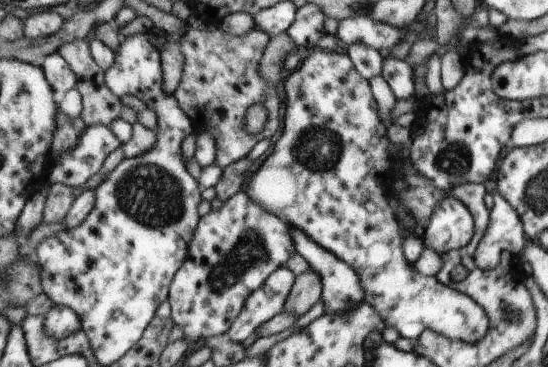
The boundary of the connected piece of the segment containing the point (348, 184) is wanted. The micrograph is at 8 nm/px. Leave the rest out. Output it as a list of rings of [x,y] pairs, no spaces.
[[[319,49],[305,52],[302,54],[302,58],[297,67],[290,71],[290,75],[281,85],[286,102],[286,112],[284,112],[284,120],[282,120],[282,134],[280,134],[280,138],[275,139],[270,145],[269,151],[267,151],[255,167],[249,171],[242,190],[244,190],[254,202],[257,202],[258,206],[262,207],[262,210],[267,210],[270,214],[277,215],[279,219],[282,219],[285,223],[289,224],[289,226],[293,226],[296,230],[304,232],[312,242],[318,243],[318,246],[330,251],[330,254],[333,254],[336,258],[348,264],[348,266],[358,274],[358,280],[360,280],[362,284],[362,294],[364,294],[362,301],[373,306],[374,310],[377,310],[378,314],[382,316],[382,322],[386,324],[386,327],[392,326],[400,337],[415,342],[426,330],[432,330],[432,332],[442,334],[442,336],[450,340],[460,340],[462,342],[468,342],[468,344],[478,342],[489,330],[488,315],[482,310],[482,307],[478,306],[472,298],[468,298],[466,294],[438,282],[438,279],[434,275],[422,275],[413,265],[410,265],[403,258],[401,232],[398,228],[397,220],[393,217],[392,208],[390,208],[390,204],[388,204],[388,200],[386,200],[386,196],[384,196],[384,192],[382,192],[382,188],[380,188],[380,184],[378,184],[378,180],[376,180],[376,174],[372,172],[372,168],[376,166],[376,162],[374,162],[372,158],[388,158],[388,152],[386,152],[386,146],[388,146],[386,130],[384,130],[382,122],[380,122],[378,116],[376,116],[376,101],[372,96],[372,92],[370,92],[370,88],[368,88],[368,82],[362,78],[361,74],[358,74],[357,70],[354,70],[349,55],[346,53],[338,53],[337,51]]]

